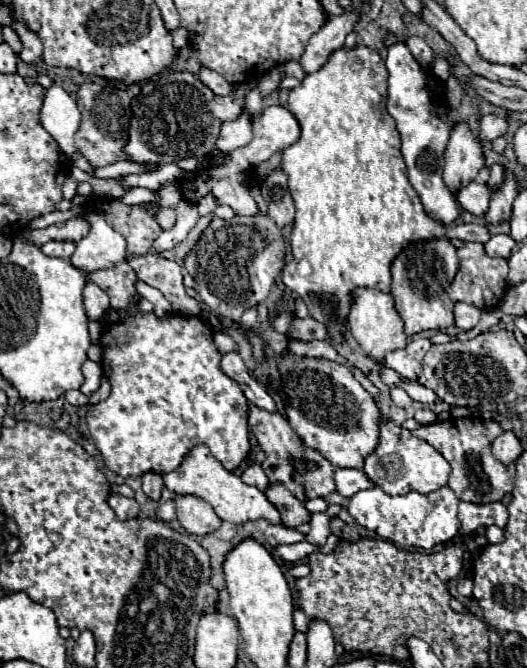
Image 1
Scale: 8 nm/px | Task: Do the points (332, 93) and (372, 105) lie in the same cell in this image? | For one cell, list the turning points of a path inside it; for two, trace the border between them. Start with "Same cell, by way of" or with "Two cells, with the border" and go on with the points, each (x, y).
Same cell, by way of (351, 104)

